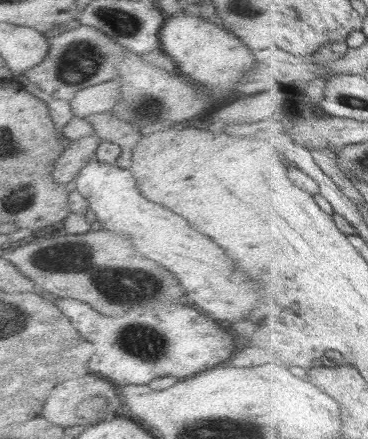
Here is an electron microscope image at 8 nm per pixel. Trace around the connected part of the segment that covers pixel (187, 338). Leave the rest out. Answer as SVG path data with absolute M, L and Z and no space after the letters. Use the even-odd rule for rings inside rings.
M57 298L55 306L75 324L75 328L95 344L89 368L115 380L117 384L149 384L157 376L189 378L197 372L213 368L227 360L235 352L231 334L223 334L223 328L213 318L203 316L195 308L183 304L161 304L155 308L133 308L121 318L109 318L95 312L89 304L75 299ZM103 366L111 368L103 374Z

